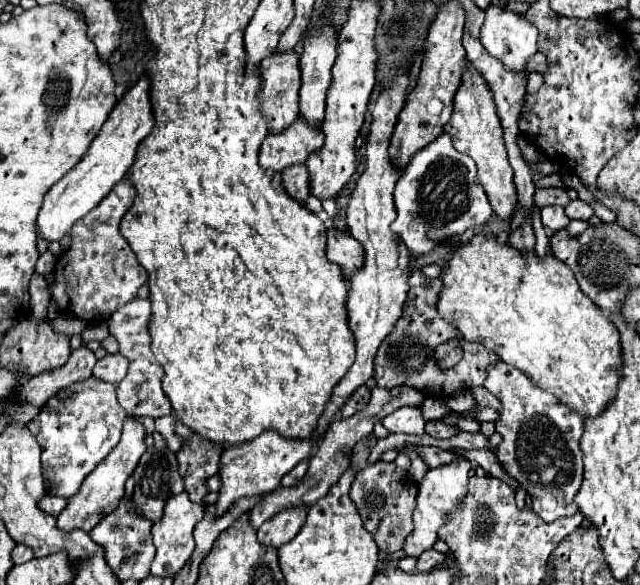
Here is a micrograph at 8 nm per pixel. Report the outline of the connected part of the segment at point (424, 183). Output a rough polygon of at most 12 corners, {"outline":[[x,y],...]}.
{"outline":[[449,134],[395,186],[393,232],[413,256],[495,214]]}

